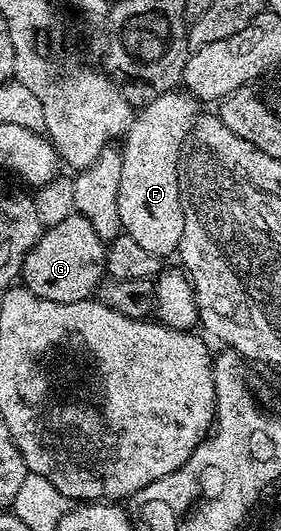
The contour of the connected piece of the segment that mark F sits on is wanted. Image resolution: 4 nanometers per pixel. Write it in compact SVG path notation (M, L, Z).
M184 89L167 91L156 99L151 99L135 112L132 127L122 140L122 181L118 185L118 217L123 234L134 237L146 253L161 257L175 252L182 241L184 214L180 200L178 173L180 157L188 142L188 135L198 118L197 100Z

